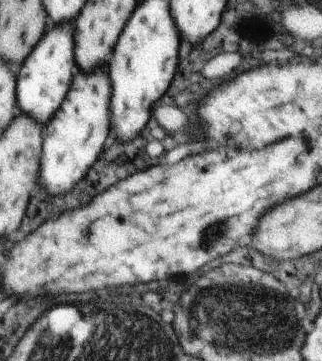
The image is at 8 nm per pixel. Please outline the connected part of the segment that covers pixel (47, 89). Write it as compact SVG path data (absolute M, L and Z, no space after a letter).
M75 22L51 24L45 37L17 70L19 107L44 125L47 125L57 111L62 109L63 102L66 101L74 85L75 75L81 71L76 46L77 24Z

